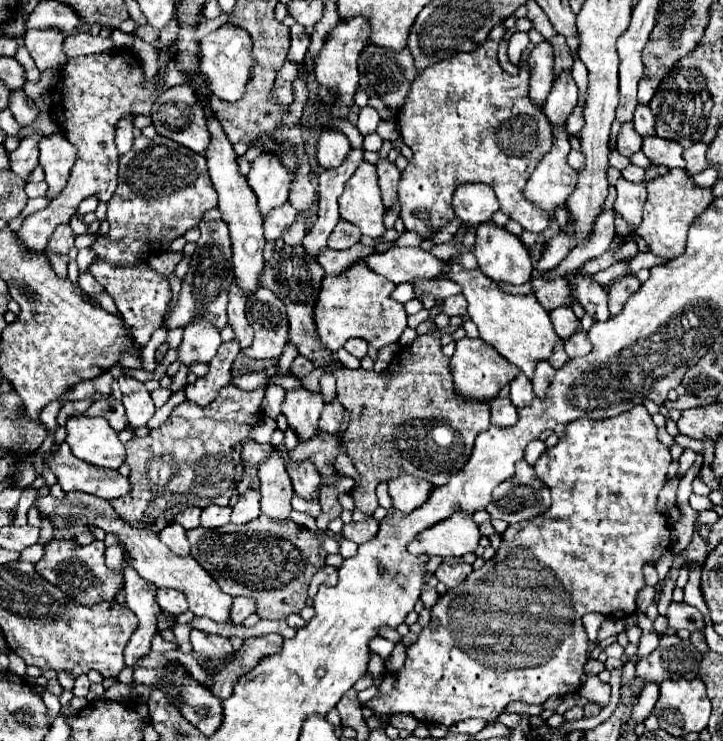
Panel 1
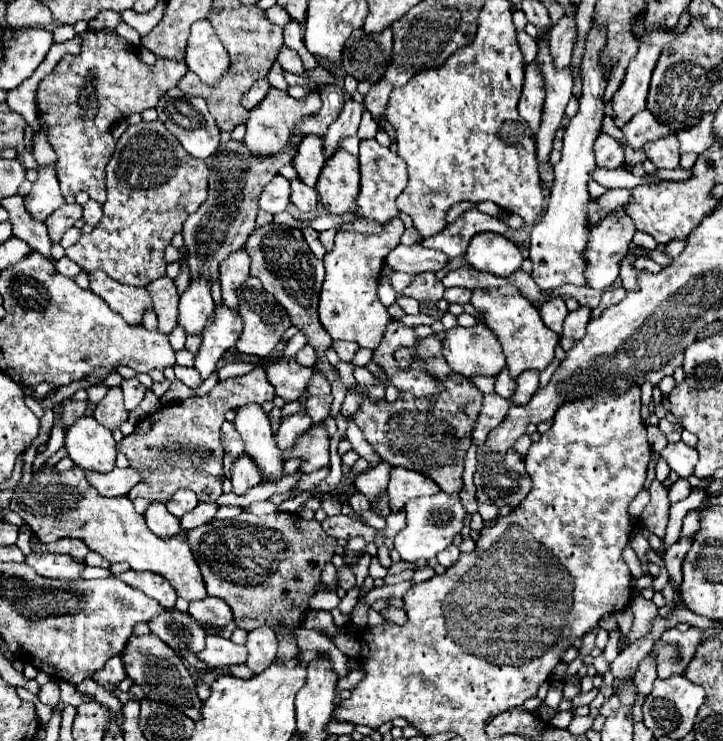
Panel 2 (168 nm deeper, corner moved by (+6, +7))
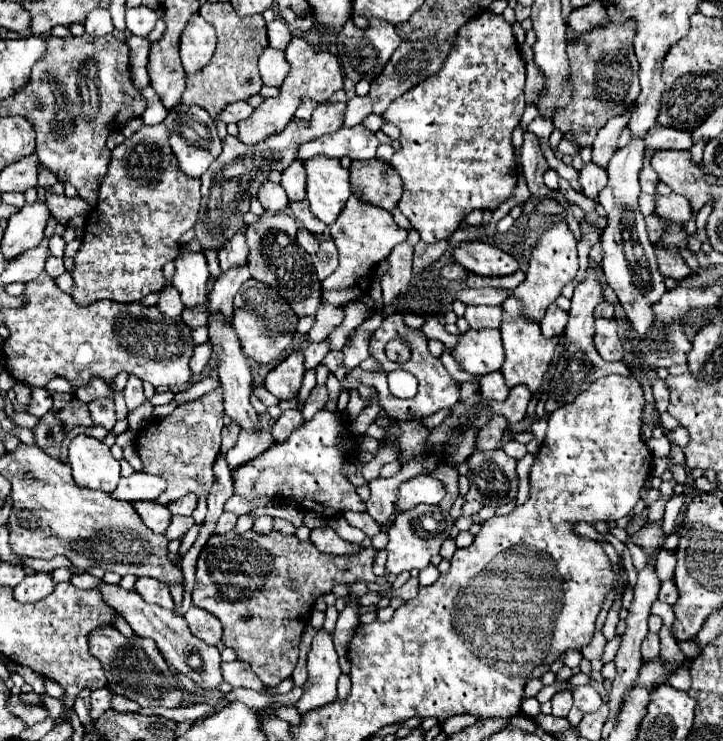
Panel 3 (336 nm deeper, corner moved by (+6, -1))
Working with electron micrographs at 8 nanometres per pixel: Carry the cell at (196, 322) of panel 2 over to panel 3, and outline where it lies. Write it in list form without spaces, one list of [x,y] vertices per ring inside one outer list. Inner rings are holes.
[[[180,251],[176,257],[176,273],[172,285],[180,291],[186,307],[196,307],[206,301],[206,281],[210,277],[204,253]]]

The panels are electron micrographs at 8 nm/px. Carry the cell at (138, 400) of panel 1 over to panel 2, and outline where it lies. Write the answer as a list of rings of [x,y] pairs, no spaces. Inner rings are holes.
[[[128,379],[128,381],[122,381],[122,391],[124,391],[124,405],[128,411],[136,409],[140,405],[140,401],[144,399],[144,391],[146,387],[138,383],[138,379]]]

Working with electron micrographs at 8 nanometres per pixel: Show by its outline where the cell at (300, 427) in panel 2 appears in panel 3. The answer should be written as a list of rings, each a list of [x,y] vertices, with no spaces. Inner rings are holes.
[[[296,409],[284,411],[284,413],[276,419],[276,423],[274,423],[274,427],[272,427],[272,435],[274,435],[276,443],[282,443],[282,441],[284,441],[298,425],[302,425],[302,423],[304,423],[304,417],[302,417],[300,411],[296,411]]]

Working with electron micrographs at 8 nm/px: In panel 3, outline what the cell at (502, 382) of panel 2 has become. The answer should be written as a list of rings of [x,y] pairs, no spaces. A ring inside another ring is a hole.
[[[500,371],[488,373],[480,377],[480,393],[484,399],[504,401],[508,397],[508,387],[504,385],[504,377]]]

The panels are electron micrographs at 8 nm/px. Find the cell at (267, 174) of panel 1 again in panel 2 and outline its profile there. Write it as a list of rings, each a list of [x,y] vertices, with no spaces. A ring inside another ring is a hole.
[[[272,89],[272,93],[268,93],[268,99],[264,99],[260,105],[256,105],[256,109],[250,111],[250,119],[246,123],[246,139],[244,139],[244,143],[246,143],[248,151],[252,155],[256,155],[256,157],[278,157],[280,153],[296,155],[300,141],[292,141],[294,127],[300,121],[304,121],[306,117],[312,117],[318,111],[320,111],[318,93],[308,93],[302,99],[294,99],[286,91]]]

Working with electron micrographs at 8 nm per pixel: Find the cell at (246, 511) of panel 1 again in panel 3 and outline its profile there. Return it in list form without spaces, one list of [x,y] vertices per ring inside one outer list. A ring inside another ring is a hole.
[[[240,431],[236,445],[226,453],[226,461],[230,465],[230,471],[236,469],[236,465],[242,465],[244,461],[250,461],[252,457],[258,457],[274,443],[270,431]]]

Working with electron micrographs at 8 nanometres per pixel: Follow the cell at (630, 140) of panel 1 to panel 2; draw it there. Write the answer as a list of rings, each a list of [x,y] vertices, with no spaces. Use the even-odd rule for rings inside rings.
[[[606,133],[598,135],[594,149],[598,167],[620,167],[624,161],[624,145]]]

